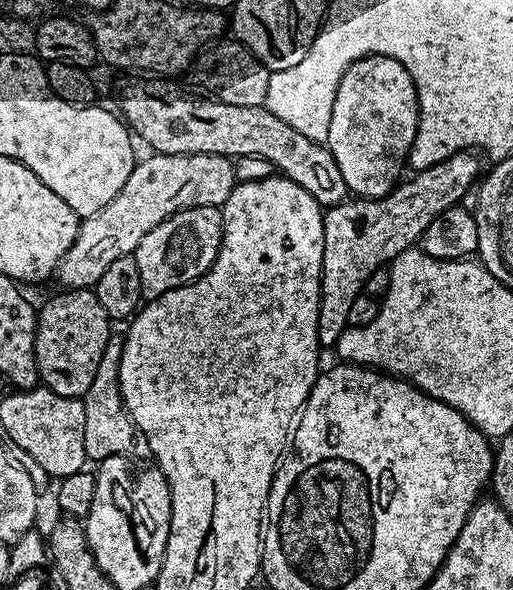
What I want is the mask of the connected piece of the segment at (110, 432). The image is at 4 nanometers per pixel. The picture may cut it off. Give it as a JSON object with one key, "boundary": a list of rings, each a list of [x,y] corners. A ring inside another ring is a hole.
{"boundary":[[[112,337],[105,345],[105,353],[101,353],[101,365],[97,365],[93,385],[89,385],[89,389],[81,396],[85,405],[85,453],[91,461],[106,461],[114,455],[130,456],[135,447],[135,439],[137,443],[135,422],[125,409],[119,388],[122,352],[122,338]]]}

